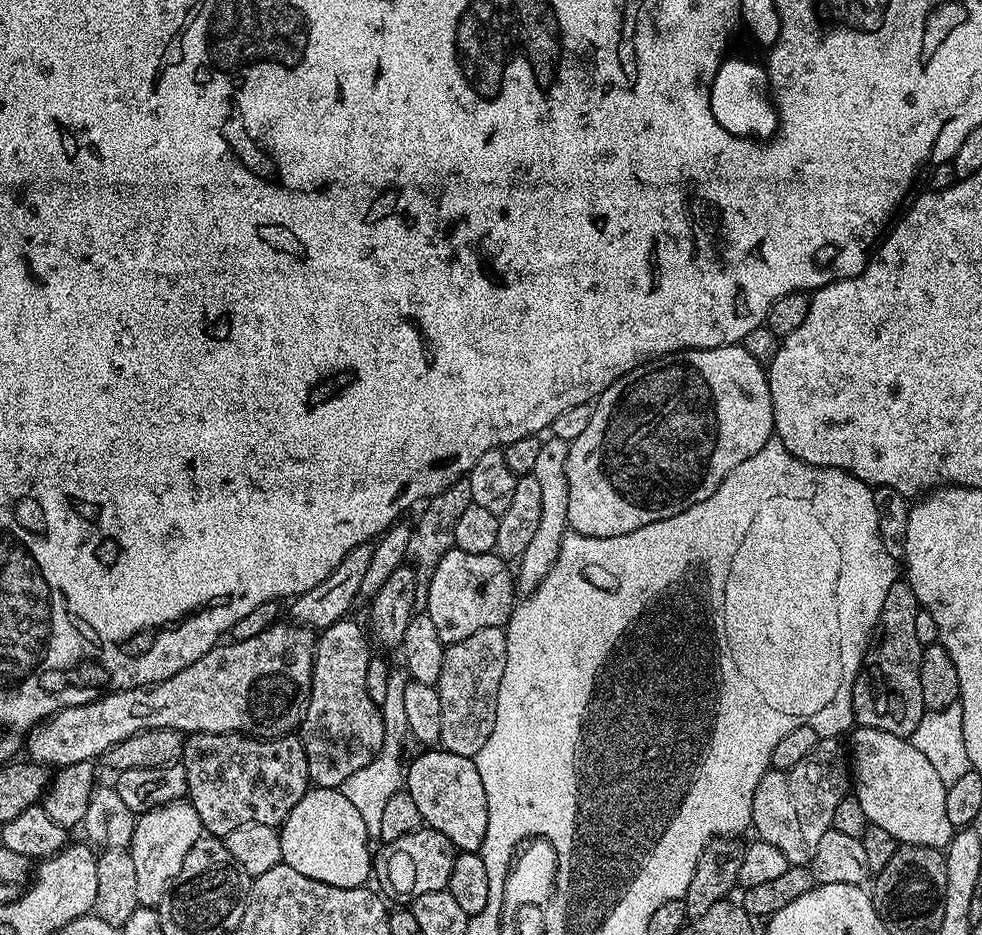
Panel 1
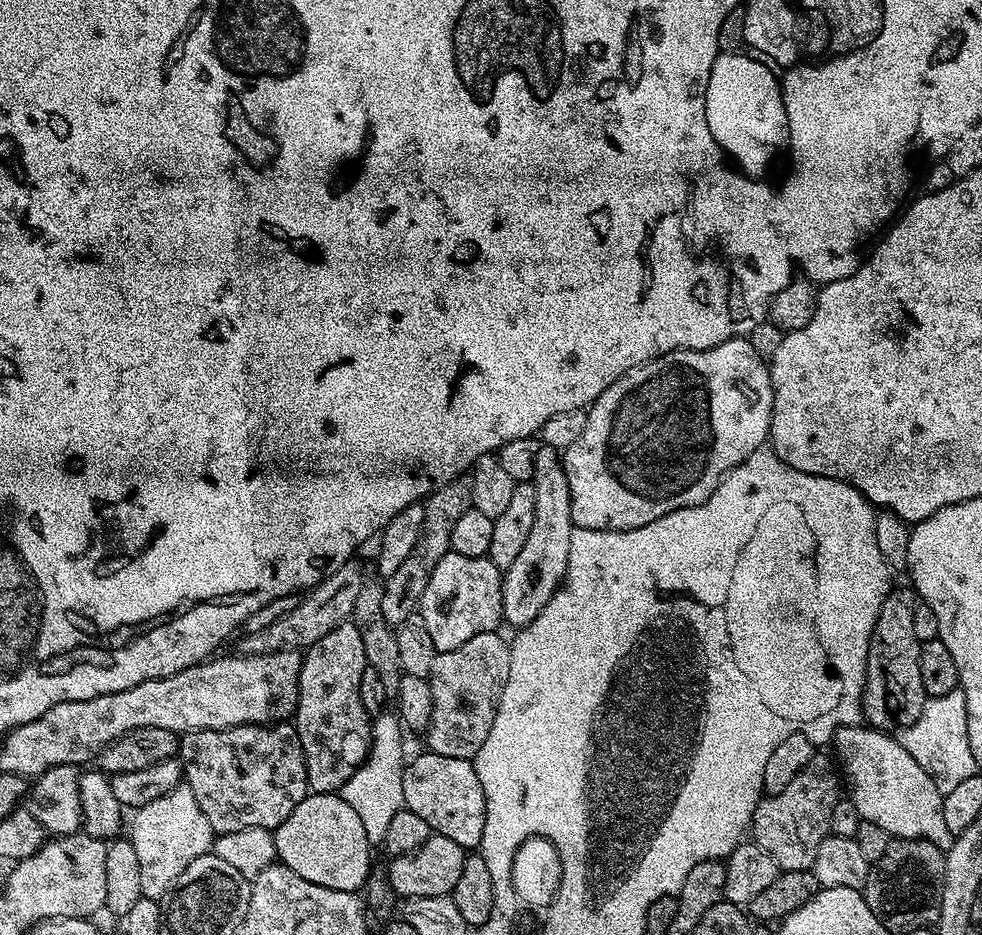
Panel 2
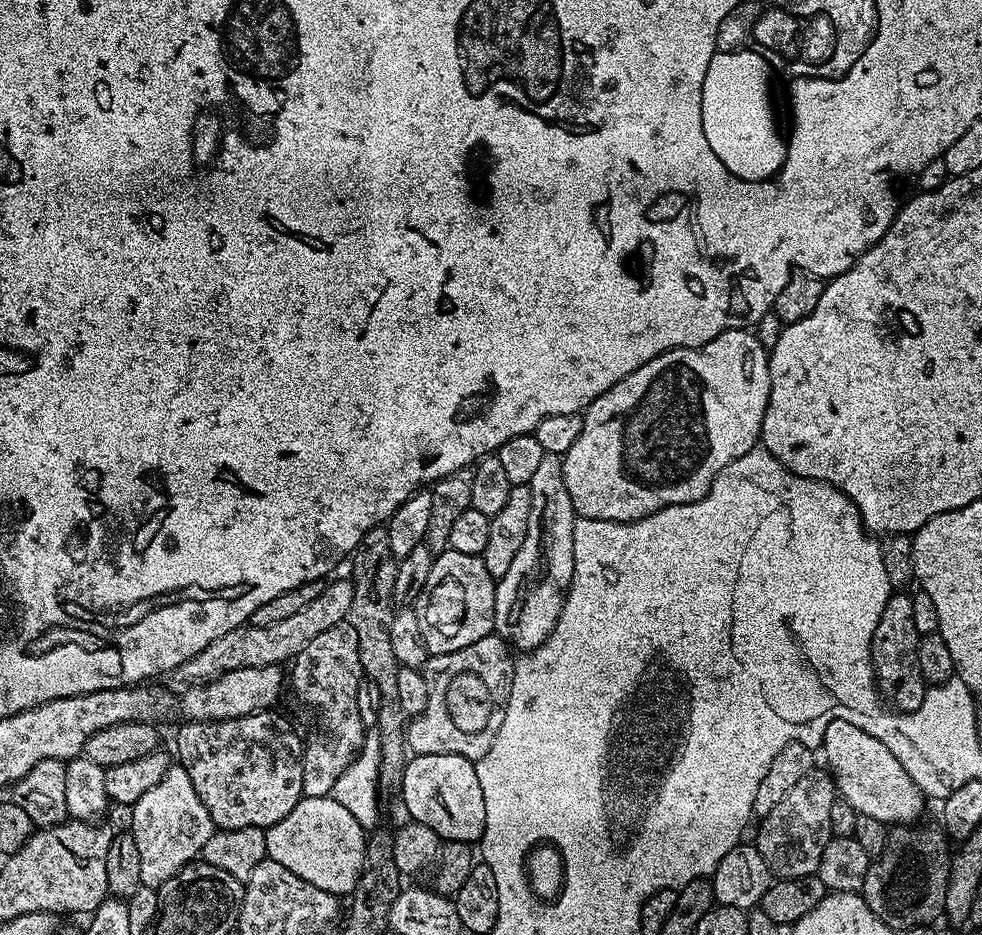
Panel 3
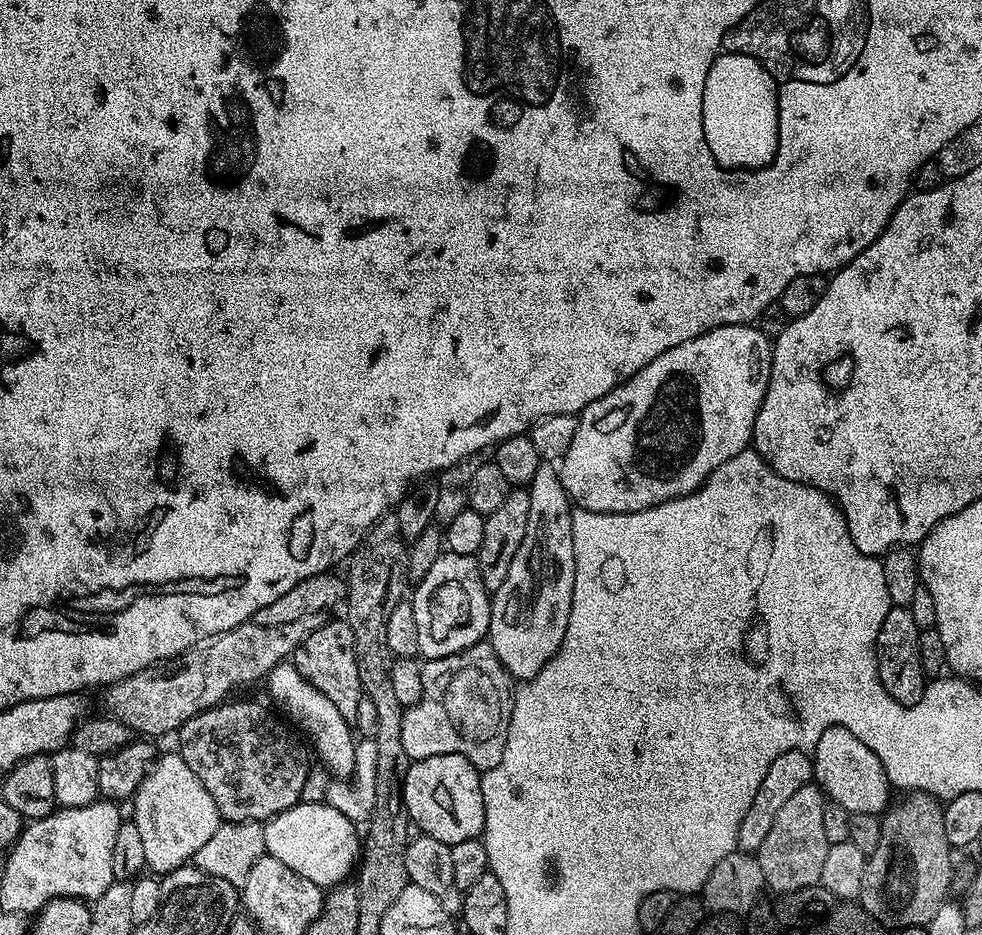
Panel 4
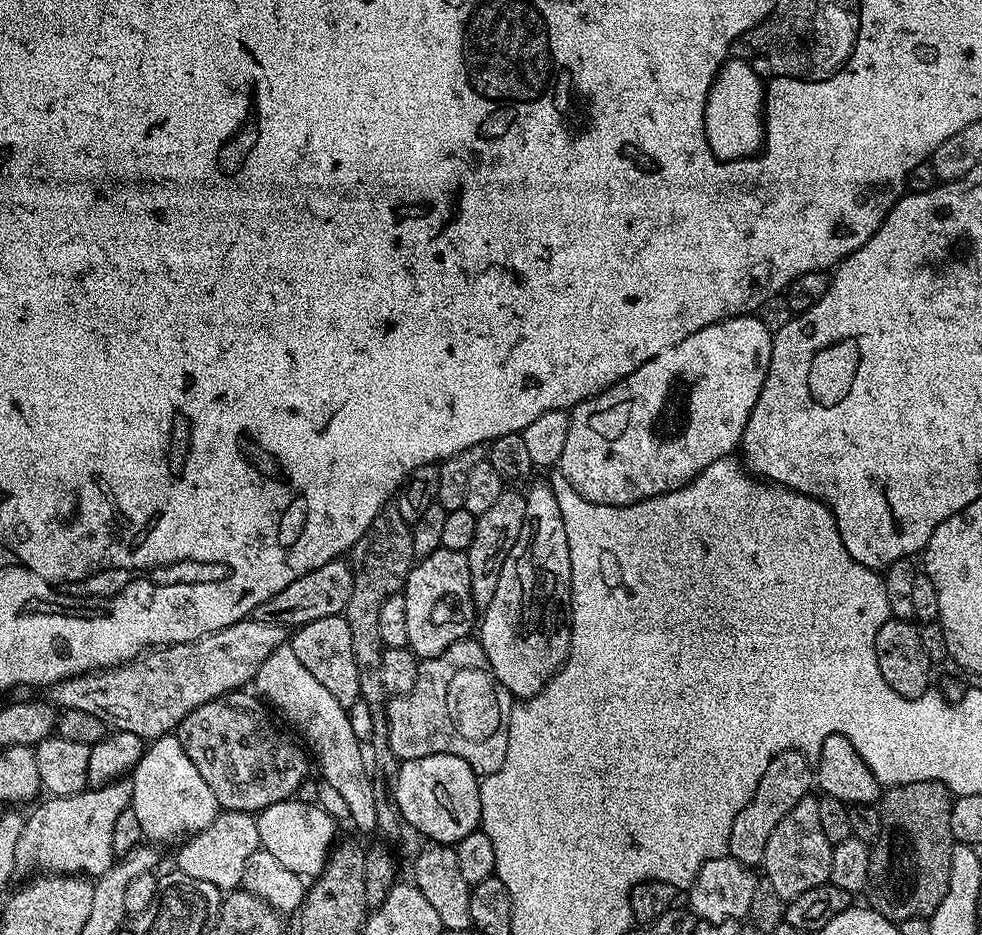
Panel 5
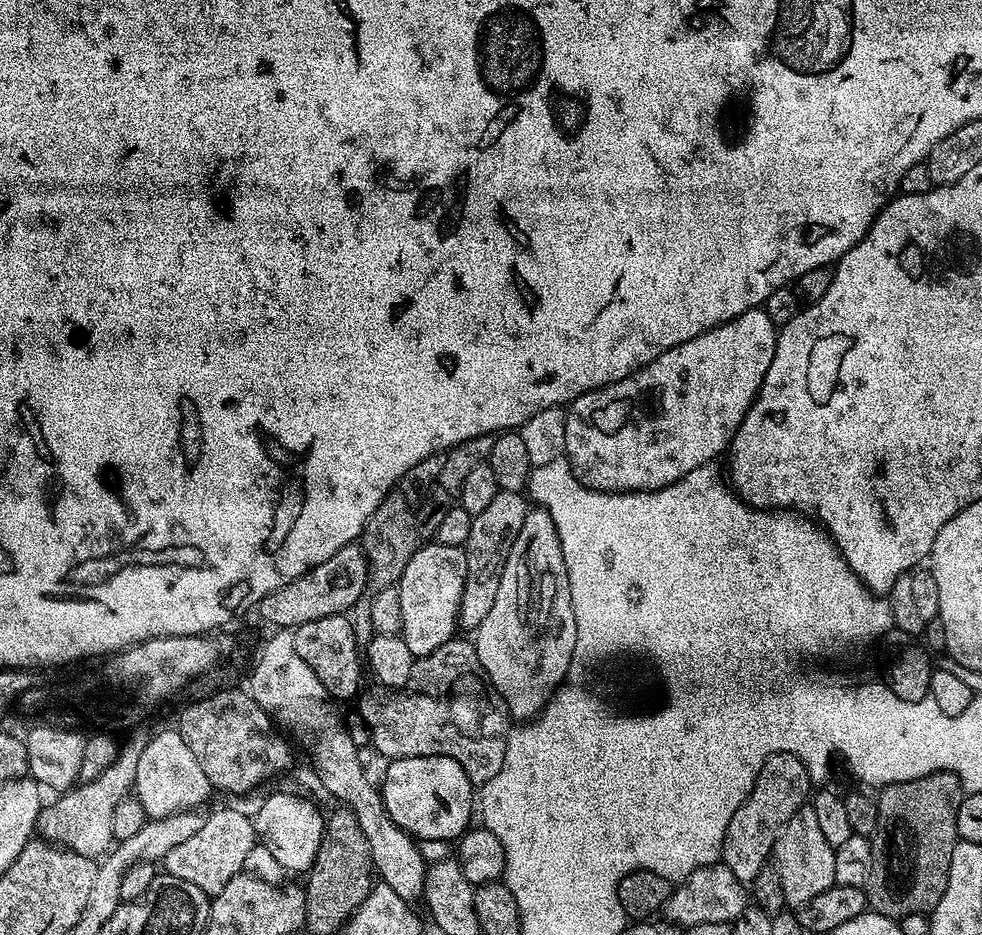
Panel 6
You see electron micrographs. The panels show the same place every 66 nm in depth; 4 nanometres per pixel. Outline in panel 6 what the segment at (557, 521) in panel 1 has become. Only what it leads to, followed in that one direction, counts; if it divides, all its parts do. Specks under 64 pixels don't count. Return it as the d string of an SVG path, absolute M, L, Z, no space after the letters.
M533 507L526 514L526 522L522 522L522 530L506 558L494 607L490 609L490 614L486 614L482 626L474 629L478 662L482 662L485 676L494 690L498 690L513 721L527 722L548 705L548 700L563 684L570 670L575 641L576 619L574 606L570 602L570 582L566 574L566 562L562 558L562 546L558 542L558 530L548 512Z

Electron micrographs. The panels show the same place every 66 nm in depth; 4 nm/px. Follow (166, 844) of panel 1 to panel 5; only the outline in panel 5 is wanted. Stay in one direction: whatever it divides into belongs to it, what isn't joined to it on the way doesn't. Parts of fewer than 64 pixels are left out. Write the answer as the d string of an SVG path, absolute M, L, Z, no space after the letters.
M176 734L159 736L144 749L144 757L130 773L132 781L131 807L138 814L138 826L142 826L145 837L152 840L172 840L179 832L195 834L201 832L221 811L214 798L214 790L206 786L202 774L190 762L190 754L182 750L180 737Z

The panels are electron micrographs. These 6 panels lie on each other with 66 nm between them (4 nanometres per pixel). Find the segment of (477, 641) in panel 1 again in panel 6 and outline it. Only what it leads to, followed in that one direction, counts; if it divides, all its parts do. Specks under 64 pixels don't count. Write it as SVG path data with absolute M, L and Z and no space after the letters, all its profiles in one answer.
M471 639L447 640L438 650L419 657L410 670L410 678L402 688L387 689L373 687L373 692L365 691L359 697L360 715L368 726L370 744L389 761L415 756L445 756L454 758L466 770L473 785L479 786L490 782L498 770L502 770L502 762L506 758L506 742L510 731L508 708L502 702L498 690L489 682L482 670L482 662L478 662L476 645Z

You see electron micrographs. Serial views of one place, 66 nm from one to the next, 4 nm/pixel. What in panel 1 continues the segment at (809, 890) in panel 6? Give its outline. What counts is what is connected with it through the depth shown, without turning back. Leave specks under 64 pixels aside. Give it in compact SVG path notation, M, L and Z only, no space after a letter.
M824 738L817 743L798 766L770 770L754 790L751 827L756 836L780 850L789 865L807 865L818 841L832 826L838 802L850 792L850 760L846 748L836 738Z

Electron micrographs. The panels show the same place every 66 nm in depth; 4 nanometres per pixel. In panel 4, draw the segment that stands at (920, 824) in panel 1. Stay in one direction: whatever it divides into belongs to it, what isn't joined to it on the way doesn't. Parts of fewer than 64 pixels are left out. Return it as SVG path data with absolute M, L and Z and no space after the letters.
M837 724L827 727L812 749L812 757L813 779L833 803L845 806L846 810L851 814L872 813L881 815L887 809L892 798L890 797L892 787L887 774L885 774L885 768L878 756L848 727L838 726Z

